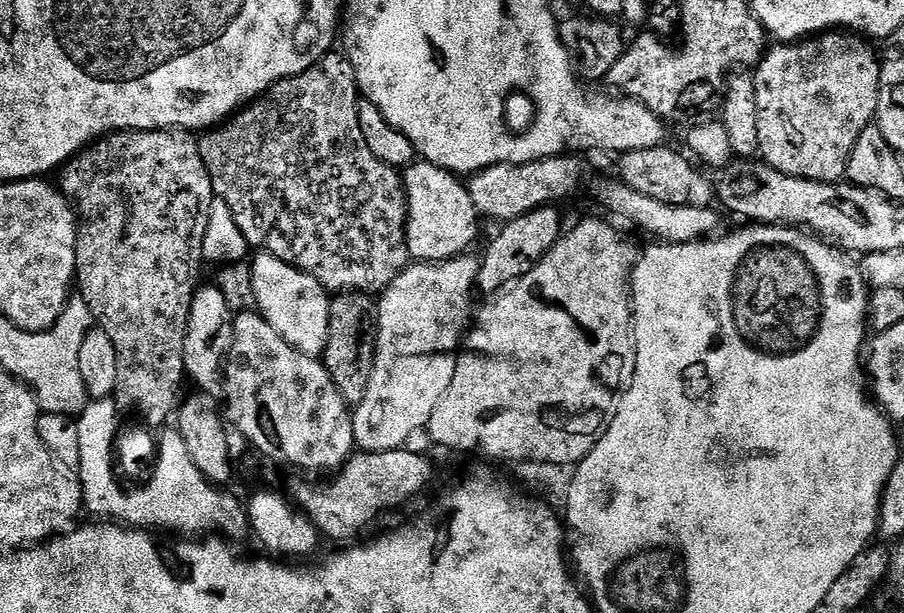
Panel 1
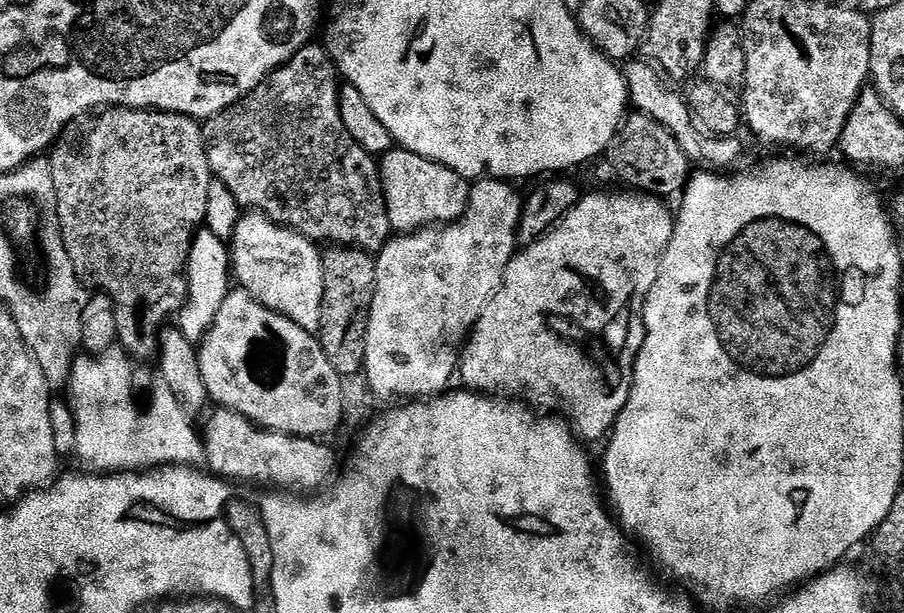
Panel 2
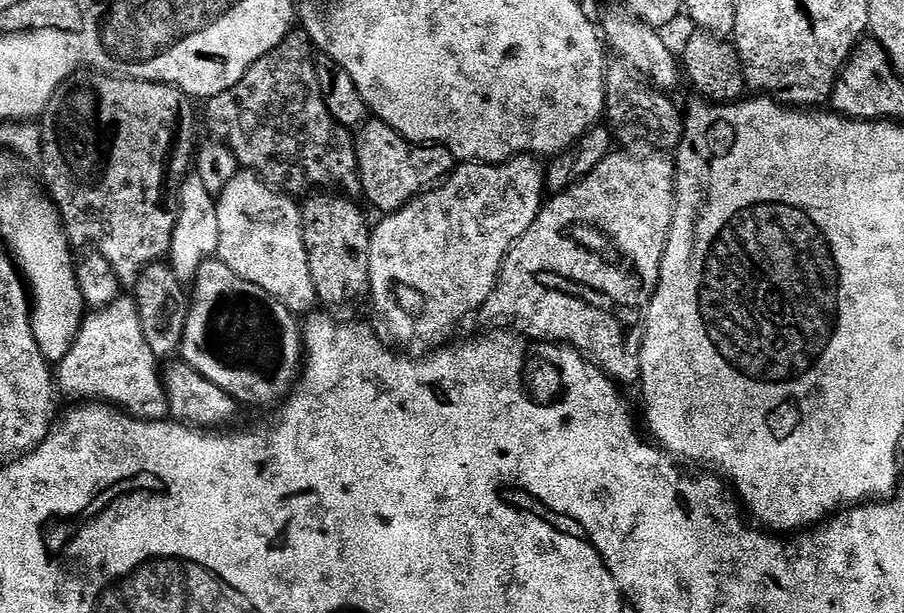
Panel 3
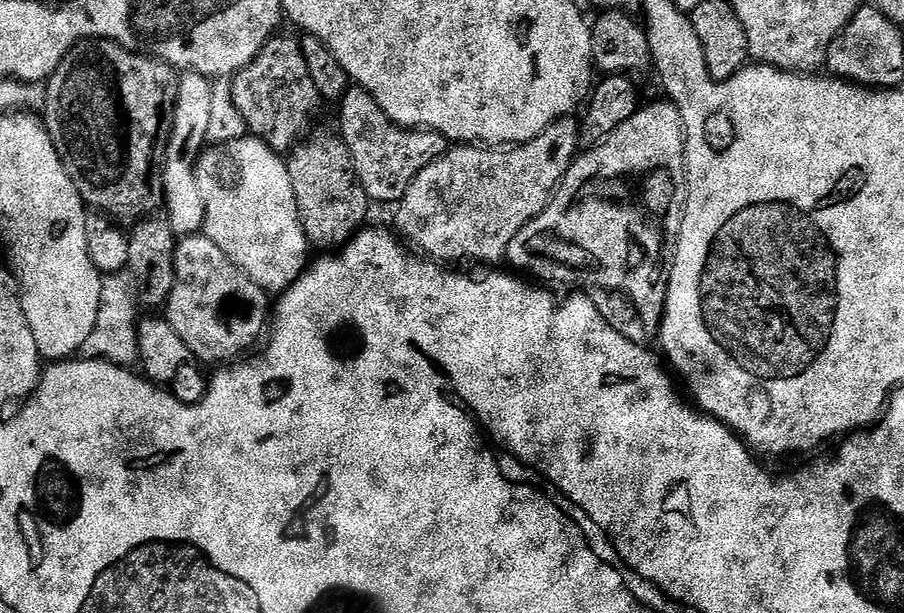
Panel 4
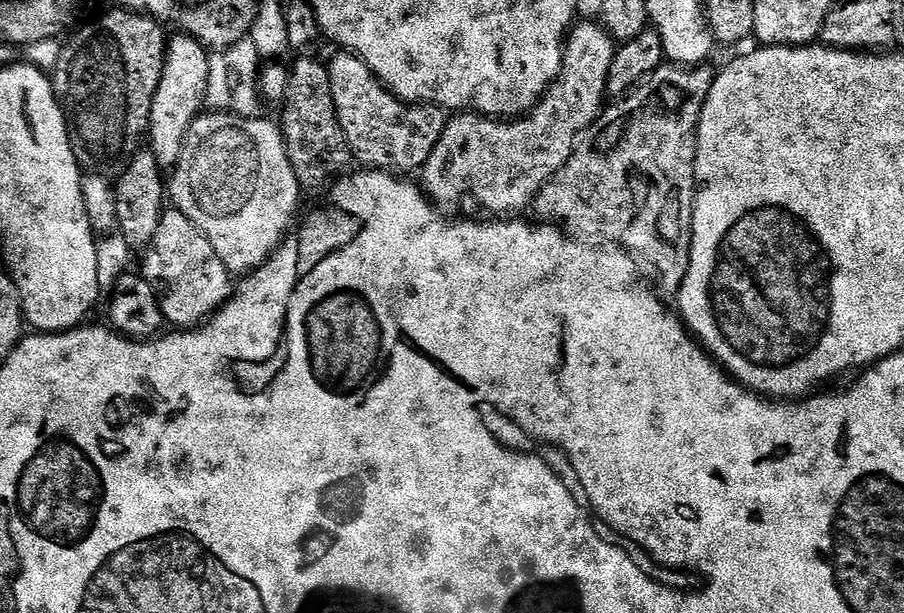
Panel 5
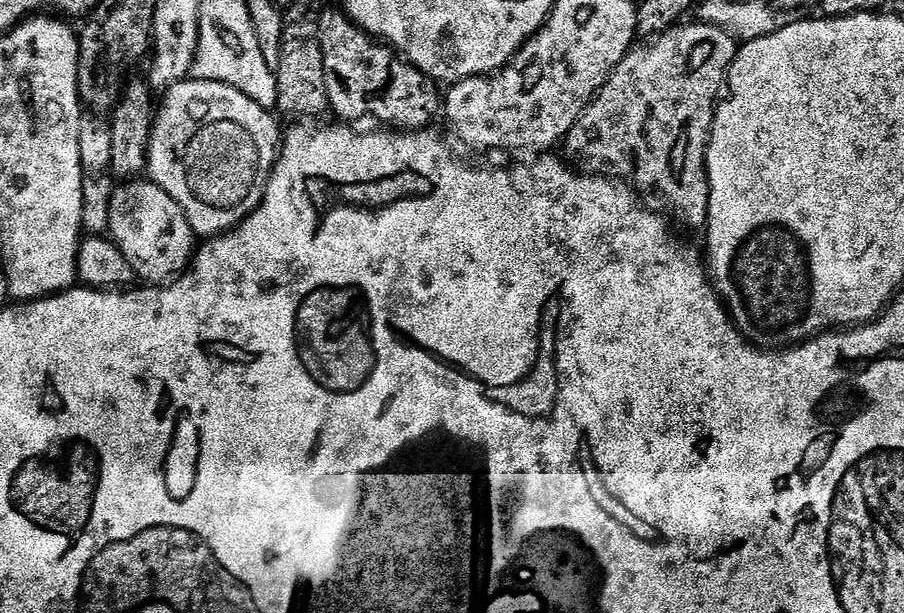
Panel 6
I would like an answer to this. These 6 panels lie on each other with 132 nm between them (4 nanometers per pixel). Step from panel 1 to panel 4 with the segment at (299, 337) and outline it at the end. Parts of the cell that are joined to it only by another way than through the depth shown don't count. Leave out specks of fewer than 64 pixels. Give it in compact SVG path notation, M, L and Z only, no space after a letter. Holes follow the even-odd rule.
M249 134L237 140L227 140L224 144L205 147L200 154L200 161L196 167L196 177L198 178L198 187L202 189L202 202L206 202L203 235L208 236L210 242L214 242L214 246L218 246L218 250L222 250L222 254L226 254L226 258L230 258L230 262L234 262L236 268L242 269L253 282L258 286L262 286L265 292L282 294L302 275L310 260L310 255L308 256L310 245L302 230L302 222L298 218L298 202L294 198L294 186L290 186L290 174L288 173L285 157L274 151L266 142L259 140L257 136Z

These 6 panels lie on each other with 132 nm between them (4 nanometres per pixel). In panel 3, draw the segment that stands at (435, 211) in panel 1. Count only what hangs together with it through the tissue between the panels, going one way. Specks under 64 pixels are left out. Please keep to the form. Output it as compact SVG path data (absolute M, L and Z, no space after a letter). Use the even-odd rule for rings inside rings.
M375 118L369 119L364 127L355 133L354 139L363 199L368 199L380 214L391 214L397 212L399 208L406 207L411 200L435 188L437 184L451 176L452 171L458 167L458 161L452 157L450 150L439 146L413 144L405 136L399 136L389 124Z

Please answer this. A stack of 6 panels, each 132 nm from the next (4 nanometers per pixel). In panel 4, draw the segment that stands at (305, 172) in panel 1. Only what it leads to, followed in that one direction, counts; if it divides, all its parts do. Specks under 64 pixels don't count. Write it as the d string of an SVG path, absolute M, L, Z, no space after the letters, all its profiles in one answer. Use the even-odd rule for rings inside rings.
M277 34L267 40L260 53L236 73L231 86L234 104L249 133L281 154L291 153L309 135L308 127L322 107L318 90L314 90L314 82L310 79L306 58L302 55L302 46L295 35Z

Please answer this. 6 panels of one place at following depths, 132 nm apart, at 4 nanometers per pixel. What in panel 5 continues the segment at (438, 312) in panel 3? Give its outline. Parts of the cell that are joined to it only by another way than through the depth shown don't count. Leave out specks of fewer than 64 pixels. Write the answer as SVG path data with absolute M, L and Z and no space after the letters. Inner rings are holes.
M580 23L566 37L556 81L523 118L493 118L466 111L449 119L422 169L422 188L433 204L448 210L463 196L472 195L488 211L485 213L512 218L523 213L520 211L566 166L572 149L605 107L606 78L618 47L599 23Z

